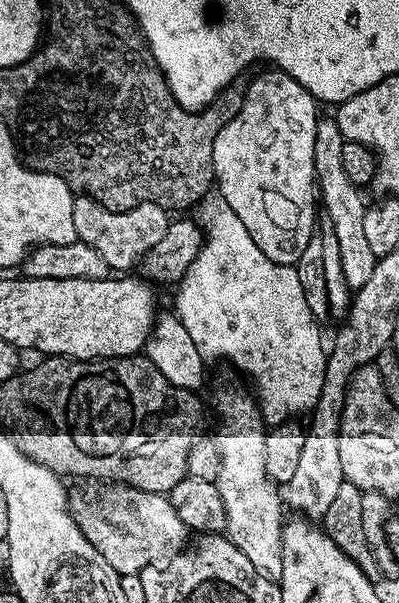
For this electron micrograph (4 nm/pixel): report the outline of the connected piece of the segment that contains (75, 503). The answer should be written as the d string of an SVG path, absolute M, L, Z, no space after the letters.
M114 484L110 491L108 490L78 490L69 495L70 513L74 515L76 524L80 532L84 532L86 539L93 544L96 552L116 568L120 575L136 574L141 575L147 566L155 561L157 554L162 554L165 550L174 552L181 551L187 545L186 537L188 531L186 525L176 516L176 508L172 508L169 497L164 494L153 494L152 492L143 492L143 490L134 490L125 484Z

